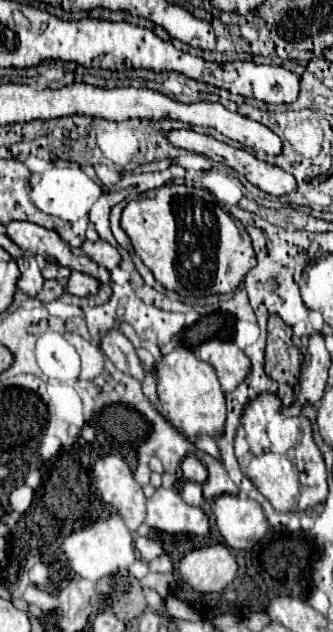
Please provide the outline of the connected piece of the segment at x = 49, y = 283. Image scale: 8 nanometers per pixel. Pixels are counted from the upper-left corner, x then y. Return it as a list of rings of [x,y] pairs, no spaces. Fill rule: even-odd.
[[[45,280],[43,290],[37,294],[37,298],[39,298],[43,304],[47,304],[47,302],[53,302],[53,300],[61,298],[63,292],[65,292],[65,290],[63,290],[63,286],[61,286],[57,280]]]

